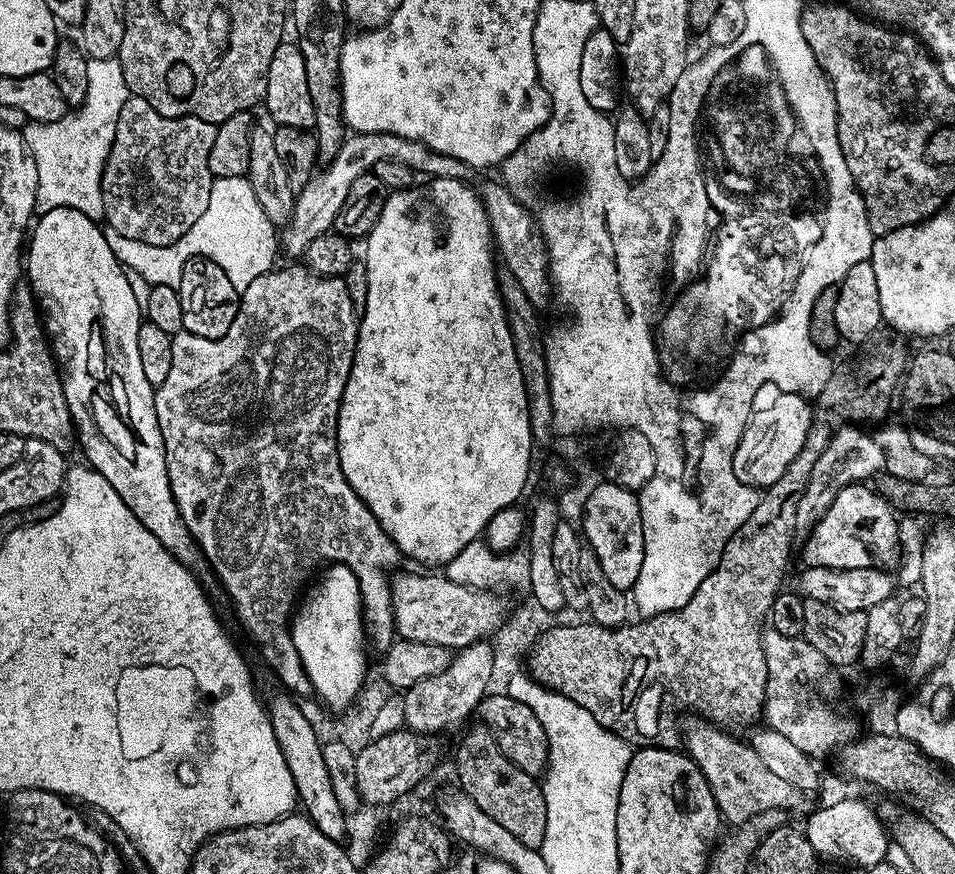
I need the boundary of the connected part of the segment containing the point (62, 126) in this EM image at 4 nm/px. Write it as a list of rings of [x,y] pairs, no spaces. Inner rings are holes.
[[[116,56],[105,60],[89,59],[88,85],[82,106],[58,118],[58,122],[24,125],[24,144],[38,166],[36,212],[43,214],[55,208],[73,208],[94,221],[104,215],[102,202],[102,174],[114,142],[118,114],[129,98],[126,78]]]

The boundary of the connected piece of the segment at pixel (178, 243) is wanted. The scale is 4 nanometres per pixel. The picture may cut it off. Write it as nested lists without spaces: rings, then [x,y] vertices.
[[[247,176],[238,178],[215,178],[210,190],[210,202],[203,212],[202,218],[182,234],[172,244],[166,246],[150,246],[146,242],[138,242],[134,238],[126,238],[126,234],[118,234],[118,230],[104,228],[106,242],[110,242],[110,250],[114,250],[114,258],[124,267],[130,267],[150,285],[161,284],[179,289],[182,270],[189,260],[203,258],[223,270],[226,278],[234,282],[238,290],[243,290],[262,274],[273,271],[278,256],[278,228],[266,218],[262,206],[258,206],[258,198],[254,198],[254,190]]]

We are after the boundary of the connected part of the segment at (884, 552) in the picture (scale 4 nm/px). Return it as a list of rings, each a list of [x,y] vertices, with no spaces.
[[[867,483],[847,484],[803,541],[803,563],[809,568],[891,569],[900,548],[901,525],[896,518],[891,505]]]

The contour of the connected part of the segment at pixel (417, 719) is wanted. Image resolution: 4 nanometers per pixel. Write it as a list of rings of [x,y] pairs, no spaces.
[[[481,642],[459,649],[449,659],[446,670],[430,678],[422,678],[403,693],[405,702],[404,723],[413,732],[433,734],[444,732],[455,724],[460,724],[468,715],[475,713],[480,701],[486,696],[486,682],[492,669],[491,643]]]

